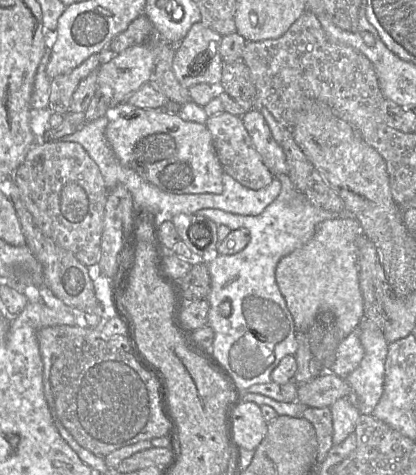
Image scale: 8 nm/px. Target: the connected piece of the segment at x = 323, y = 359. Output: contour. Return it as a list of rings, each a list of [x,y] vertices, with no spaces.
[[[353,216],[325,220],[316,226],[313,237],[283,257],[275,270],[277,284],[292,314],[296,331],[308,332],[320,312],[331,311],[335,316],[334,328],[325,334],[313,352],[324,371],[335,362],[338,345],[359,325],[363,317],[356,246],[361,233],[360,224]]]

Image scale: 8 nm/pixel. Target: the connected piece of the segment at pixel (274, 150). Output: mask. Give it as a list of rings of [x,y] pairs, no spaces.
[[[250,110],[241,118],[256,151],[273,175],[288,175],[286,157],[258,110]]]

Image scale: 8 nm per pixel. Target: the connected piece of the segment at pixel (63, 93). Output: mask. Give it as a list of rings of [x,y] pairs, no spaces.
[[[100,53],[90,55],[73,70],[51,80],[48,107],[52,113],[61,115],[69,112],[72,95],[81,80],[100,65]]]

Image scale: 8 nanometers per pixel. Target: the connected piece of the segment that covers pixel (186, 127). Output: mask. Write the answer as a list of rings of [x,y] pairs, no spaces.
[[[135,109],[109,122],[105,137],[122,165],[166,193],[219,195],[223,192],[224,171],[204,124],[183,121],[165,109]]]

